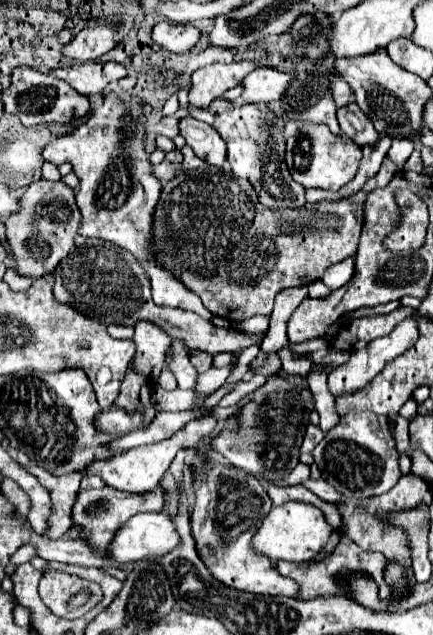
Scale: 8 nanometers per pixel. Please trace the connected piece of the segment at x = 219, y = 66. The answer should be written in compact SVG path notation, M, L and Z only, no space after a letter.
M232 61L232 63L212 63L192 73L190 103L196 107L208 107L212 99L220 97L228 89L240 85L240 79L256 69L254 61Z

